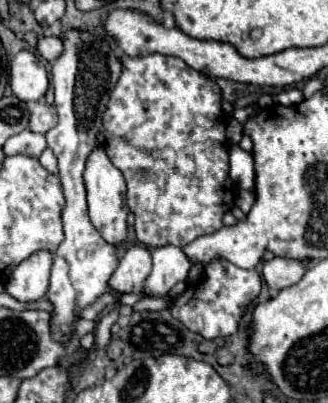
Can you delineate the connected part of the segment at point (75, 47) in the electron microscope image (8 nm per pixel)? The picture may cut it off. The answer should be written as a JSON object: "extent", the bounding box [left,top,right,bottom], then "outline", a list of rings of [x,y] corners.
{"extent":[46,30,122,338],"outline":[[[72,30],[62,34],[64,52],[52,64],[52,84],[56,94],[56,110],[58,110],[58,124],[46,132],[48,146],[54,150],[58,158],[58,176],[62,180],[66,208],[62,212],[64,222],[64,240],[54,252],[52,274],[50,274],[50,288],[48,300],[54,304],[52,312],[52,334],[60,338],[60,330],[78,318],[78,312],[92,302],[96,302],[106,290],[112,272],[118,266],[116,246],[108,244],[100,232],[92,226],[86,210],[86,188],[84,188],[84,162],[96,146],[96,136],[102,126],[104,106],[108,104],[108,94],[114,90],[122,66],[116,58],[114,50],[110,50],[108,42],[96,38],[88,32]]]}

